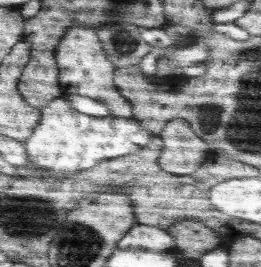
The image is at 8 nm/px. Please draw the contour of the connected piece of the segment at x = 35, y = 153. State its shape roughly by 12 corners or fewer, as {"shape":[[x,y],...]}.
{"shape":[[59,95],[26,140],[30,161],[66,177],[138,153],[134,119],[90,117]]}

